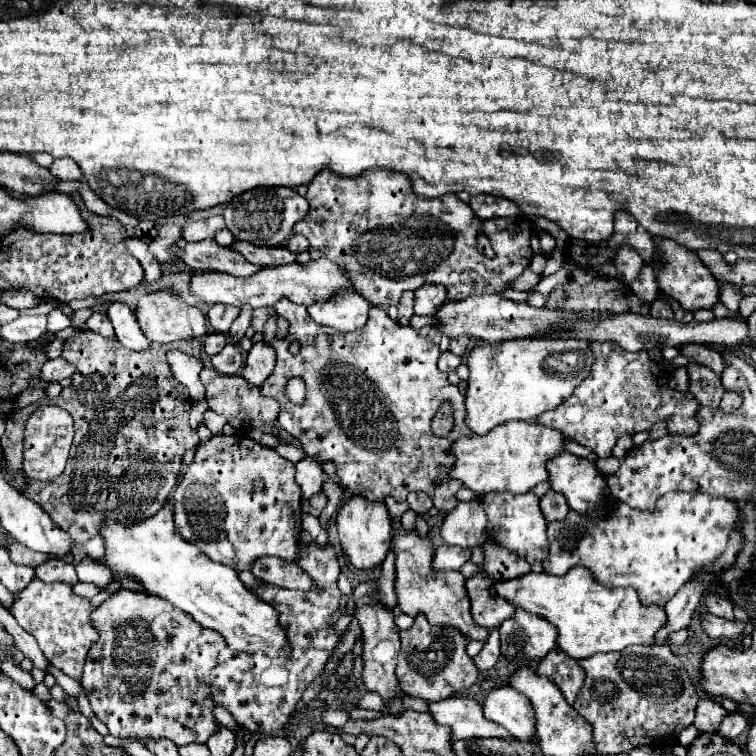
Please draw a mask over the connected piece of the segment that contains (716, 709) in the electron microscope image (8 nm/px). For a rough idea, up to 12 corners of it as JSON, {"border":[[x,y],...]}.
{"border":[[701,698],[693,725],[699,733],[717,731],[727,711]]}

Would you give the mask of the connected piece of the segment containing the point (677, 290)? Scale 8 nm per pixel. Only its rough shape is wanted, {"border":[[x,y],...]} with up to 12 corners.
{"border":[[657,243],[663,293],[685,311],[713,309],[719,285],[693,251]]}

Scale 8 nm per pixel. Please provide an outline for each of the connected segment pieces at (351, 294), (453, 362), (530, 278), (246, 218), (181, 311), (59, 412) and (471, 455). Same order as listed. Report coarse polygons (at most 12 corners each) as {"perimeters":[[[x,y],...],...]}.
{"perimeters":[[[341,291],[307,307],[311,319],[337,331],[357,331],[371,305]],[[441,353],[439,371],[451,373],[461,365],[461,357]],[[531,269],[515,281],[517,291],[531,291],[543,275]],[[259,187],[225,207],[227,229],[281,245],[309,211],[295,189]],[[169,289],[141,295],[135,317],[153,343],[201,339],[203,313]],[[39,407],[25,425],[23,471],[59,477],[69,459],[73,419]],[[507,421],[457,439],[449,477],[477,495],[547,481],[563,433]]]}

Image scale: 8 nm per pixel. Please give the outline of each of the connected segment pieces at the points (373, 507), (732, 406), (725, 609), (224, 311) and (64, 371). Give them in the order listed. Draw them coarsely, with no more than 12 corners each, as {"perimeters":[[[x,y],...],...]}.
{"perimeters":[[[351,497],[337,511],[339,543],[357,569],[391,549],[385,503]],[[725,393],[721,411],[733,413],[741,407],[743,399],[737,393]],[[719,593],[707,595],[707,609],[735,621],[733,603]],[[211,307],[209,323],[217,333],[227,333],[239,307]],[[63,359],[45,361],[41,379],[45,383],[61,383],[75,369]]]}

